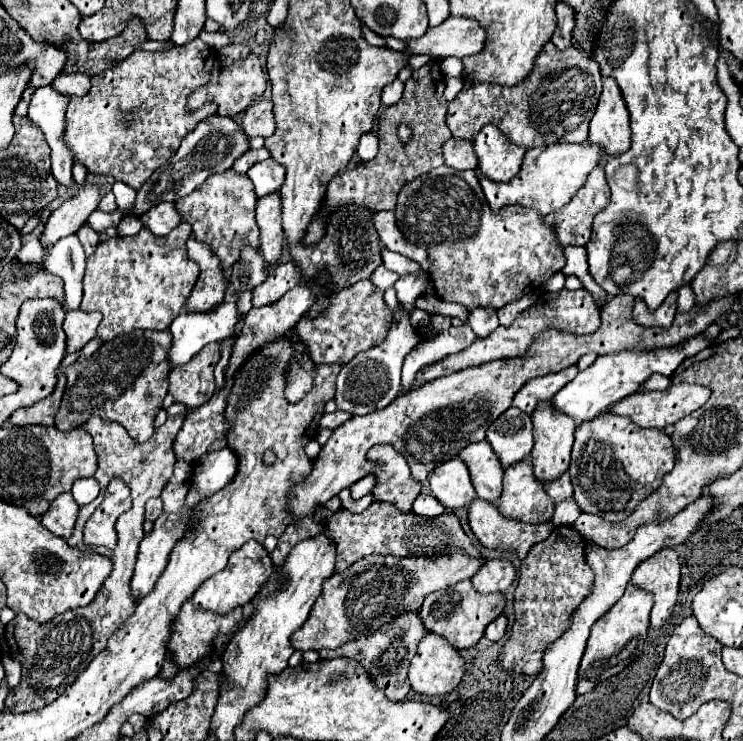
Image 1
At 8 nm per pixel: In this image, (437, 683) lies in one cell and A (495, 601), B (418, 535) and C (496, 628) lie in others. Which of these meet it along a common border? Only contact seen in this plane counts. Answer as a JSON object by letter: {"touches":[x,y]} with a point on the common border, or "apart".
{"A":{"touches":[445,639]},"B":"apart","C":"apart"}

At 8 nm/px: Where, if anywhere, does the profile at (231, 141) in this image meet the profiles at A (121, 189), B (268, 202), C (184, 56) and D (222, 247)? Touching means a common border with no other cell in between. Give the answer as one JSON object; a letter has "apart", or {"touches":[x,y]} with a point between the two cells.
{"A":{"touches":[134,203]},"B":"apart","C":{"touches":[175,150]},"D":{"touches":[202,183]}}

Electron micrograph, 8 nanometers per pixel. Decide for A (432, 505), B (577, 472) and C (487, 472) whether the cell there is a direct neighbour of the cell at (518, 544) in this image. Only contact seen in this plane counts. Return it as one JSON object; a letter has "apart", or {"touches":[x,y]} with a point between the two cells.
{"A":"apart","B":"apart","C":{"touches":[485,499]}}

